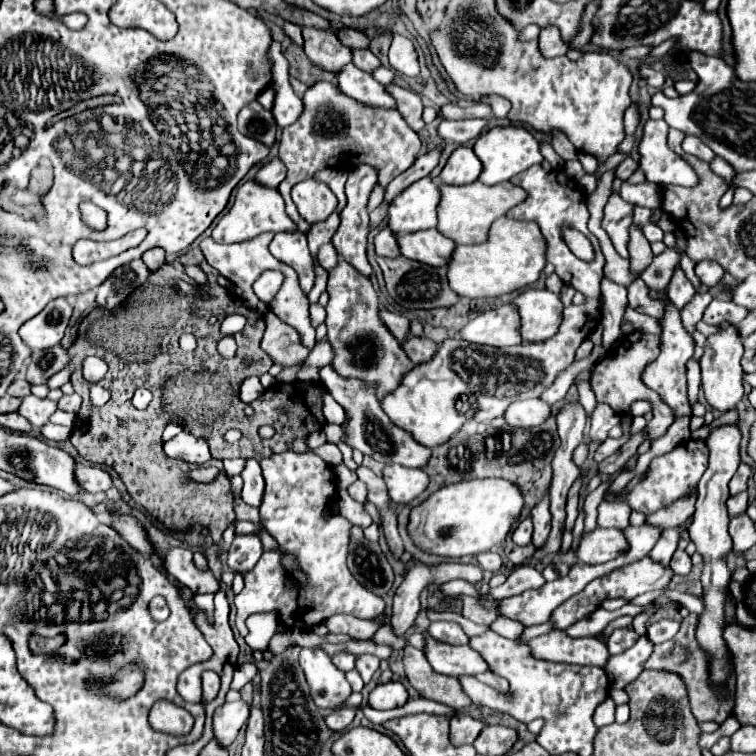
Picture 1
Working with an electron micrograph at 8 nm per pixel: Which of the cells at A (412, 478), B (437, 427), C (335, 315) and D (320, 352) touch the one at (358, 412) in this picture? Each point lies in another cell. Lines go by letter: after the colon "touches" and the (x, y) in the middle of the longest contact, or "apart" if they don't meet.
A: touches (404, 465)
B: touches (402, 427)
C: touches (357, 377)
D: touches (320, 369)

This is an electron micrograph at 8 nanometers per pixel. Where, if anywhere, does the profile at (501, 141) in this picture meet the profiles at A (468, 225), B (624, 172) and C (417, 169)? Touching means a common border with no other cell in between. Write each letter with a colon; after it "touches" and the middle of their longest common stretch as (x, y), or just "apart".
A: touches (493, 184)
B: apart
C: apart

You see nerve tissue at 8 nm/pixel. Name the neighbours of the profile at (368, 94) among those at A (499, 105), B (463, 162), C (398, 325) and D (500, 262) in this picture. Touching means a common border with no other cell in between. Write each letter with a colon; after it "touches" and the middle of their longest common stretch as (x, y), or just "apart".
A: apart
B: apart
C: apart
D: apart

